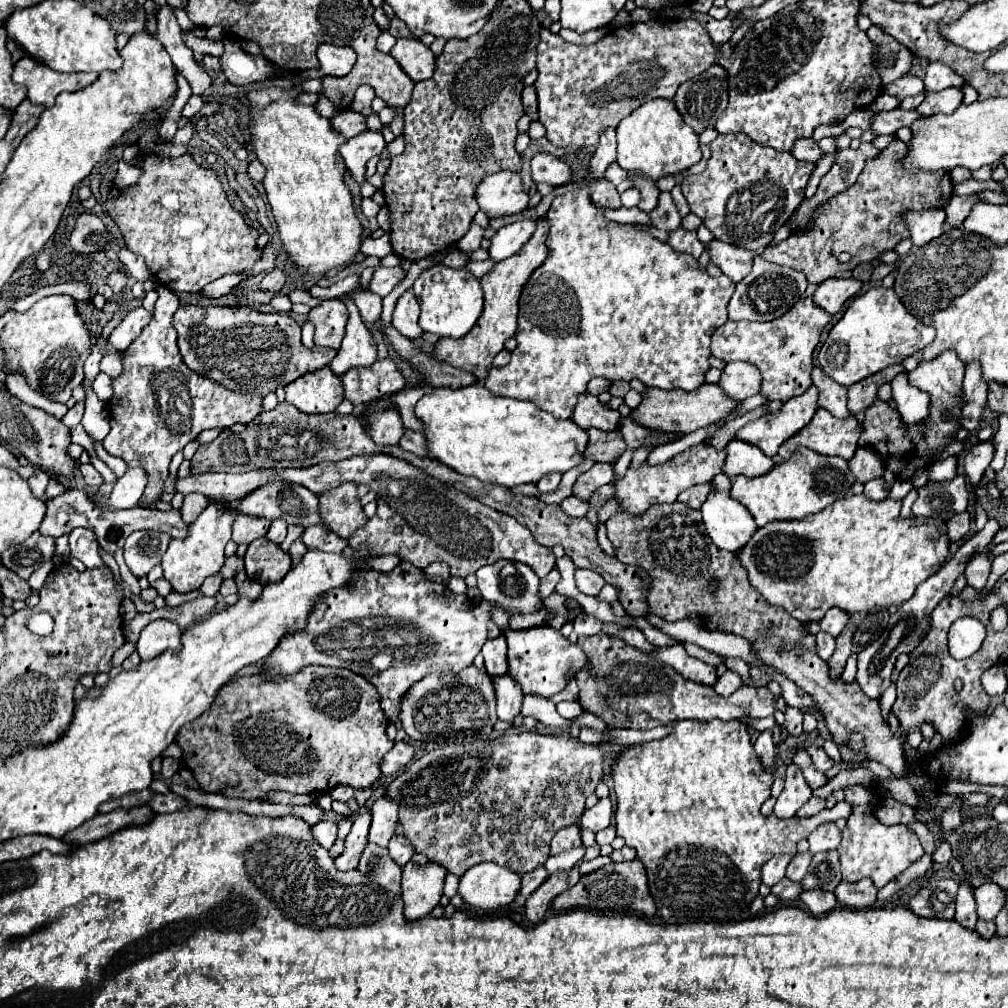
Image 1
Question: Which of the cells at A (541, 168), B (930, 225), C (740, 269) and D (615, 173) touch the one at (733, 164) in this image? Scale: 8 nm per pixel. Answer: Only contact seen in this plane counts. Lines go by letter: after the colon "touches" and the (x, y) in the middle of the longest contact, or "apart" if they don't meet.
A: apart
B: apart
C: touches (734, 244)
D: apart

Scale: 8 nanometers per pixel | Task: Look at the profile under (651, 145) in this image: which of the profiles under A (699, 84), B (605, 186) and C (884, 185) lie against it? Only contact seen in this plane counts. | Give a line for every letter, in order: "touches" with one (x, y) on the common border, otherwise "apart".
A: touches (683, 118)
B: apart
C: apart

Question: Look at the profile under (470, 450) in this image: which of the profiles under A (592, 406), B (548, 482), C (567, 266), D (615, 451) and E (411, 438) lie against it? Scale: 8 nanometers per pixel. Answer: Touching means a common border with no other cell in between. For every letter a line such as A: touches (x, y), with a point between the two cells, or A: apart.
A: touches (577, 425)
B: touches (549, 473)
C: touches (525, 400)
D: touches (586, 443)
E: touches (425, 443)

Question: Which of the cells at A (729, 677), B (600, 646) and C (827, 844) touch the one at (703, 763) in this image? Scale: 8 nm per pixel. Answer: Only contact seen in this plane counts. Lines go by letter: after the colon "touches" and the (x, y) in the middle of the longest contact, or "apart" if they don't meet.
A: apart
B: touches (704, 720)
C: touches (819, 825)

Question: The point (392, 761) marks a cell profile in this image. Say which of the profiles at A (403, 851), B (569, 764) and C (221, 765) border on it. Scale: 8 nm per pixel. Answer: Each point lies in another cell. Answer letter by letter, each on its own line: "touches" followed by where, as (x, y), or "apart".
A: apart
B: touches (407, 765)
C: touches (382, 758)

